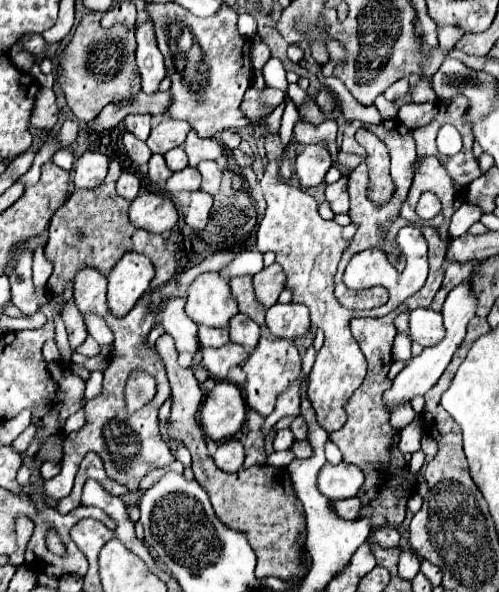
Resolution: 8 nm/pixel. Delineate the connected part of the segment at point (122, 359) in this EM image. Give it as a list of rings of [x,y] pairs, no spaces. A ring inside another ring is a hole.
[[[222,250],[215,255],[205,257],[199,265],[189,267],[185,271],[179,273],[177,277],[177,293],[169,295],[169,297],[161,297],[159,307],[153,309],[151,307],[151,299],[149,295],[141,297],[137,301],[137,305],[133,307],[133,313],[125,315],[125,317],[115,317],[113,313],[107,311],[107,279],[105,275],[101,275],[101,271],[97,271],[95,267],[83,267],[83,271],[79,271],[75,275],[75,303],[79,307],[79,311],[97,311],[107,325],[111,327],[115,341],[113,341],[113,355],[109,359],[107,369],[103,371],[103,389],[101,395],[97,395],[95,399],[89,399],[85,403],[85,415],[87,415],[87,425],[75,433],[67,433],[61,435],[61,447],[63,447],[63,461],[61,461],[61,473],[49,481],[43,483],[41,487],[41,495],[45,495],[47,499],[59,501],[63,497],[67,497],[73,489],[73,479],[75,473],[79,469],[79,463],[83,461],[83,457],[89,451],[95,451],[103,463],[105,463],[105,471],[111,479],[123,483],[129,487],[129,491],[135,491],[139,481],[147,475],[147,471],[155,469],[155,467],[163,467],[169,465],[173,461],[173,455],[169,451],[169,445],[163,441],[161,433],[159,433],[159,421],[157,421],[157,411],[159,407],[171,397],[171,389],[169,389],[169,381],[165,375],[165,367],[163,361],[159,357],[159,353],[155,351],[155,347],[147,345],[147,335],[153,329],[153,325],[157,323],[157,317],[161,313],[161,307],[167,299],[171,297],[185,297],[187,295],[187,287],[191,285],[191,281],[201,275],[203,271],[221,271],[223,267],[227,267],[231,261],[235,259],[235,253],[229,250]],[[141,369],[151,373],[157,379],[157,395],[151,403],[147,403],[143,409],[139,409],[135,415],[127,415],[125,411],[125,401],[123,401],[123,389],[125,389],[125,381],[129,377],[131,371]]]

